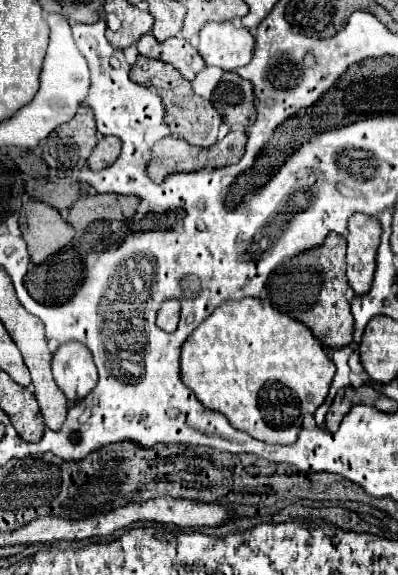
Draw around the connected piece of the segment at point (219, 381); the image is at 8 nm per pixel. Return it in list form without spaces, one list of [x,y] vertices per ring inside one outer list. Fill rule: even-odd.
[[[258,298],[226,302],[216,308],[184,342],[180,376],[196,398],[216,412],[222,412],[230,424],[266,444],[294,444],[306,414],[314,414],[326,400],[336,374],[334,362],[324,352],[308,326],[278,312],[272,304]]]

